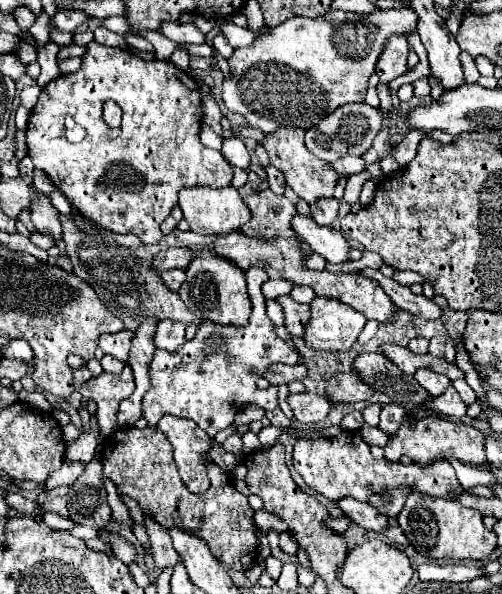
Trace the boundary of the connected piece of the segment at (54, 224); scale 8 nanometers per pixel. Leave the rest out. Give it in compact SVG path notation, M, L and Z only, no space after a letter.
M30 183L30 189L32 189L32 205L30 205L30 211L32 211L32 223L34 227L48 235L50 239L60 239L62 237L62 231L60 231L60 213L56 211L56 207L52 205L50 197L42 191L38 191L32 183Z

